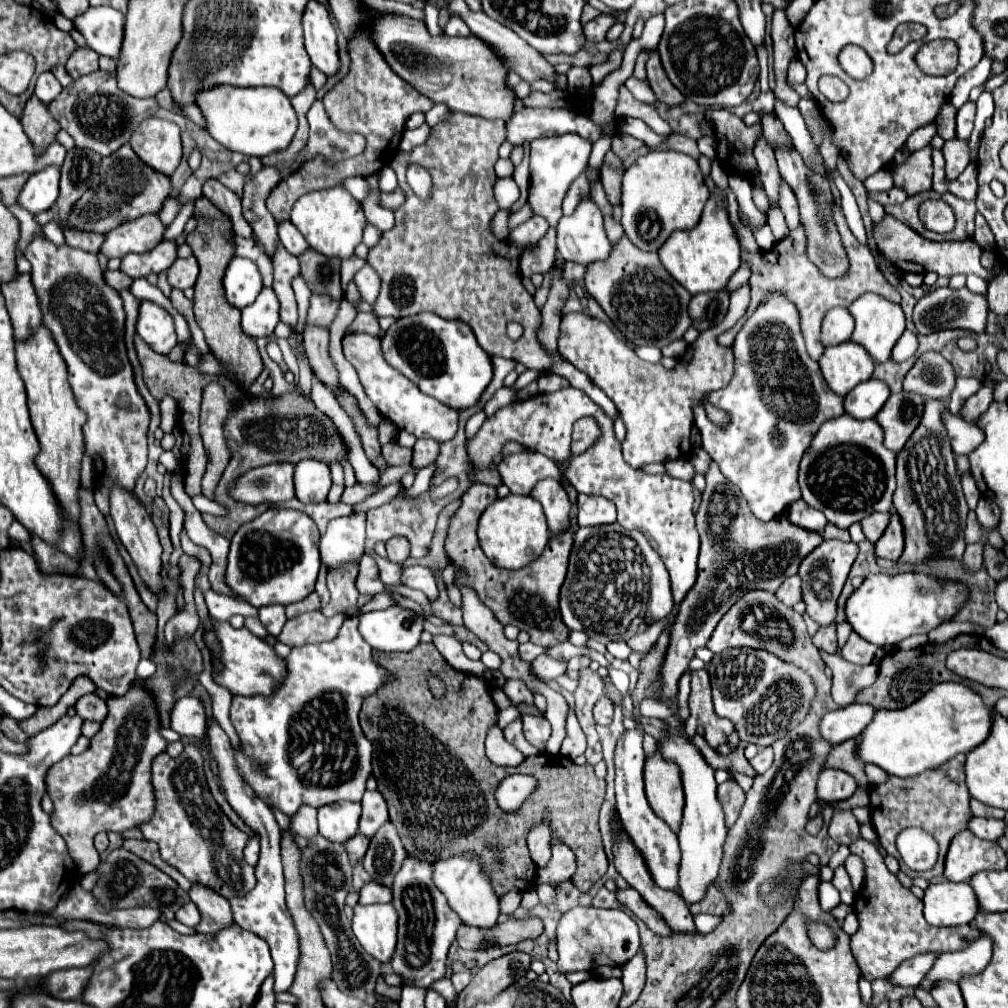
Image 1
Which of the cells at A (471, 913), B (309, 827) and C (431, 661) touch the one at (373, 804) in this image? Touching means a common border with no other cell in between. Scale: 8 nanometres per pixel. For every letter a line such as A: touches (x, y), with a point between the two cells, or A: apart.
A: apart
B: apart
C: touches (385, 803)

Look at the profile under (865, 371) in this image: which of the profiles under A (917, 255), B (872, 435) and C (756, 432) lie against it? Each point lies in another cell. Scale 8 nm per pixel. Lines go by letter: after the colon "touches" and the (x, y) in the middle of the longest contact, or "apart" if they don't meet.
A: apart
B: apart
C: touches (827, 383)

